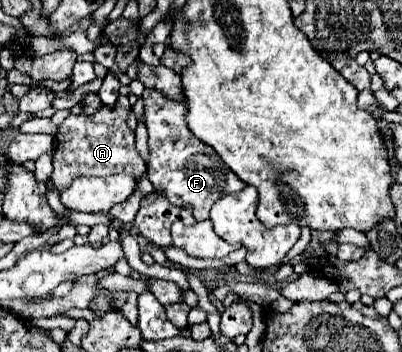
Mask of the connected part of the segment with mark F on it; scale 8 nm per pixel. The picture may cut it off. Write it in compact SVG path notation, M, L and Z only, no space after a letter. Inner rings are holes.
M145 89L143 91L143 103L145 103L145 119L149 129L149 179L155 187L165 189L165 197L177 205L185 207L189 205L193 211L195 221L209 219L211 205L219 201L225 195L239 193L245 189L245 183L223 163L223 159L207 147L203 141L199 141L189 127L185 125L185 103L169 103L159 91ZM195 155L205 155L205 163L191 163Z

